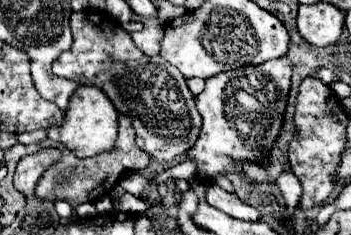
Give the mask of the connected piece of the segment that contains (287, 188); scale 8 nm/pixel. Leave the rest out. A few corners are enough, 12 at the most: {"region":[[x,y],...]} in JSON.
{"region":[[291,171],[277,177],[285,203],[299,203],[301,183]]}

